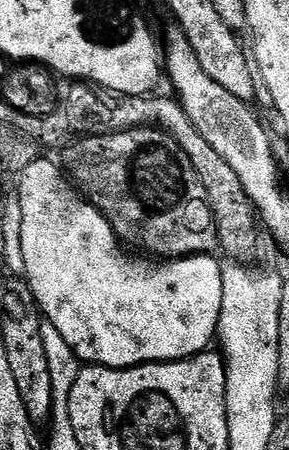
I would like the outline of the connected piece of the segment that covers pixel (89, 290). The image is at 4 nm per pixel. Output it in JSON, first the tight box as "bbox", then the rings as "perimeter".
{"bbox":[17,156,224,370],"perimeter":[[[40,156],[17,175],[20,244],[24,248],[26,269],[24,281],[36,296],[43,319],[51,322],[56,332],[68,340],[68,348],[72,348],[83,363],[113,370],[143,366],[146,362],[176,362],[203,353],[218,333],[224,300],[223,263],[210,254],[151,260],[127,252],[106,217],[78,193],[63,167],[54,162]]]}

